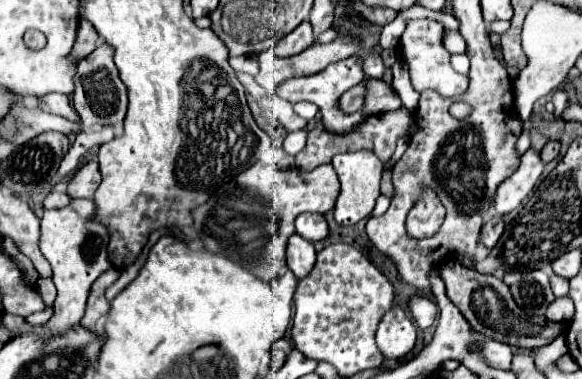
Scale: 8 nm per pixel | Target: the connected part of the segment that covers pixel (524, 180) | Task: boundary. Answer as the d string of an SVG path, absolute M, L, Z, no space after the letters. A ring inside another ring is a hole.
M533 147L527 149L521 157L521 165L515 171L515 175L507 177L499 187L495 195L495 209L499 215L505 215L519 207L527 195L534 190L542 173L543 161L539 157L539 151Z

